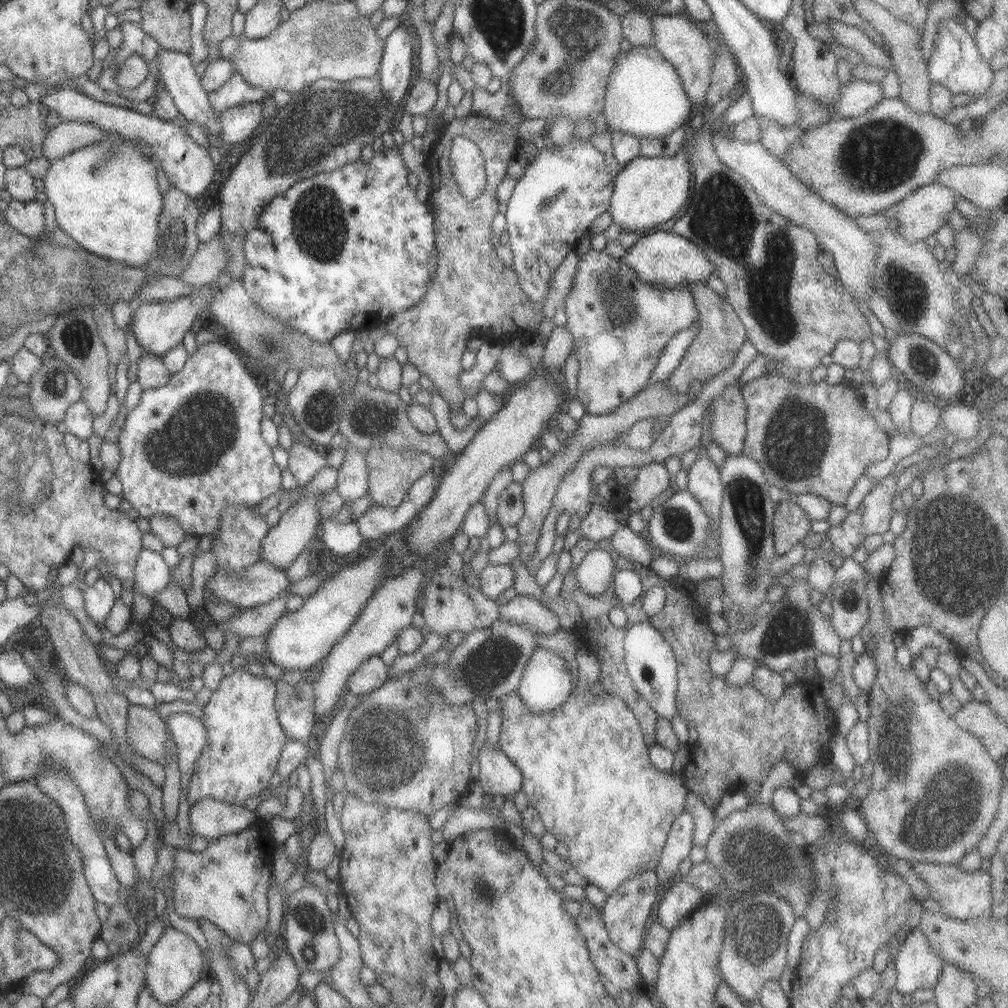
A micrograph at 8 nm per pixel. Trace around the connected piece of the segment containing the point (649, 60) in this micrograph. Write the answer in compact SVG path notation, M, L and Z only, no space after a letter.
M652 46L631 47L615 58L604 88L602 112L605 125L612 133L619 132L637 140L655 139L686 124L691 102L674 67Z

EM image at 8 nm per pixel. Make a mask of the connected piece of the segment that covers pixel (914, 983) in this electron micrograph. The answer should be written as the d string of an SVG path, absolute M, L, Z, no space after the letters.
M914 928L902 943L891 965L895 972L892 990L900 995L915 995L919 989L933 989L943 961L933 953L927 937Z

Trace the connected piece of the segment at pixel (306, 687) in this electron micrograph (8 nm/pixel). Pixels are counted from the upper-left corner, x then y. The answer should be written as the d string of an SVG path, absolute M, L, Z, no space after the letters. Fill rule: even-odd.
M280 680L276 681L276 695L274 696L274 709L276 719L282 728L286 740L302 742L307 749L307 758L315 756L313 742L309 738L314 727L315 718L313 712L313 687L312 683L297 681L293 686L287 686Z

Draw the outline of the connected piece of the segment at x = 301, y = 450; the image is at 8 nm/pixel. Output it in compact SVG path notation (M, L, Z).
M292 443L287 451L287 470L293 475L297 487L304 486L315 476L316 472L326 467L326 460L321 458L312 447Z

